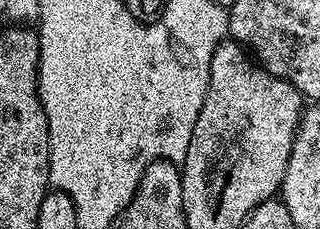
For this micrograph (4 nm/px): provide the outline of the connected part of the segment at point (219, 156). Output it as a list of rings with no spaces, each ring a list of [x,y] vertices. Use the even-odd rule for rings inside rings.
[[[223,41],[210,62],[208,93],[196,117],[196,129],[192,129],[192,141],[188,145],[188,153],[180,160],[183,180],[250,179],[251,208],[260,206],[266,199],[275,198],[282,189],[284,169],[288,169],[292,141],[298,132],[298,121],[302,117],[303,110],[304,96],[288,81],[264,70],[251,58],[247,48],[242,44]]]

